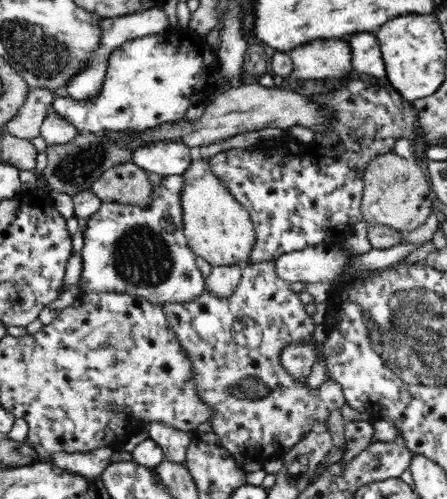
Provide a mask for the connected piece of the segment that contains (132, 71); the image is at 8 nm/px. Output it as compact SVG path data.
M171 27L161 33L149 33L145 37L131 39L114 49L108 57L103 87L101 93L97 93L97 97L81 101L57 95L50 103L49 110L58 113L81 132L120 132L126 137L133 137L159 125L184 119L186 111L191 106L209 103L209 96L218 83L217 75L218 54L213 44L190 27Z

